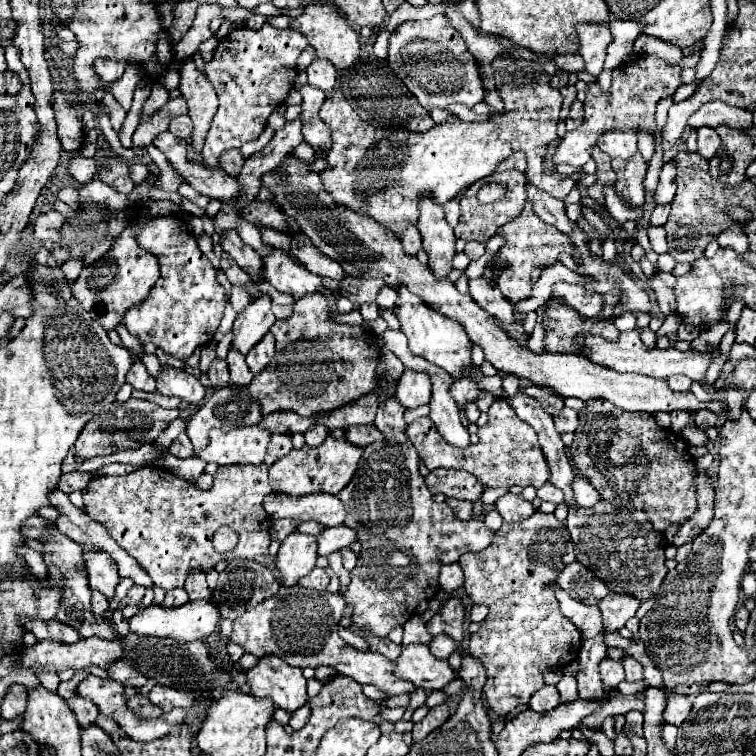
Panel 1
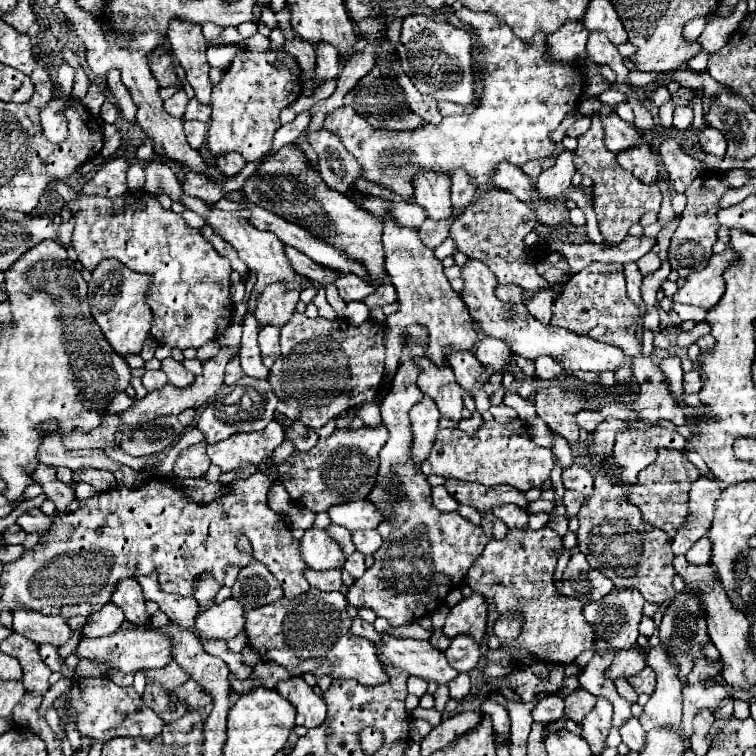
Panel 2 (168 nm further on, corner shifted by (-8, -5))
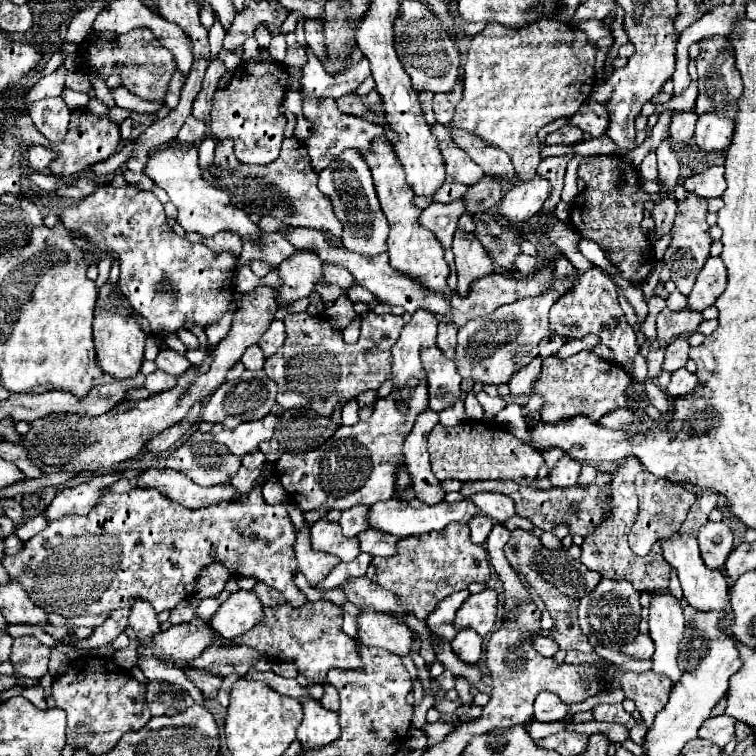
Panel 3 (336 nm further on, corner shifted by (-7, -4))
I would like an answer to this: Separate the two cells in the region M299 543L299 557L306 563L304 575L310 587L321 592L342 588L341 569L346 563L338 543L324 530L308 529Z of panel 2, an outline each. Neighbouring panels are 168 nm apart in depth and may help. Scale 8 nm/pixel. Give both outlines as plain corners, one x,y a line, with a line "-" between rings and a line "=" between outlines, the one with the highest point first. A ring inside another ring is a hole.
308,529
298,543
299,557
312,570
342,569
346,563
338,543
328,536
326,529
=
306,568
304,575
310,587
317,588
321,592
335,592
342,588
341,569
315,571

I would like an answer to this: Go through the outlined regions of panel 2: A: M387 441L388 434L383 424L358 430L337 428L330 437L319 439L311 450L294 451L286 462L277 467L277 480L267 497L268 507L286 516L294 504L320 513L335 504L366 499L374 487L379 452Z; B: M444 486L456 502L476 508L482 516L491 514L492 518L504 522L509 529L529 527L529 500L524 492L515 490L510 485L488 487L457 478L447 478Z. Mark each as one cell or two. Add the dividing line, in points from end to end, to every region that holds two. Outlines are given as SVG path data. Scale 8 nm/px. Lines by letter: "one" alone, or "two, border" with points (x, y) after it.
A: two, border (277, 480), (289, 495), (292, 504)
B: two, border (526, 509), (523, 506), (509, 502), (495, 506), (490, 511), (491, 513)

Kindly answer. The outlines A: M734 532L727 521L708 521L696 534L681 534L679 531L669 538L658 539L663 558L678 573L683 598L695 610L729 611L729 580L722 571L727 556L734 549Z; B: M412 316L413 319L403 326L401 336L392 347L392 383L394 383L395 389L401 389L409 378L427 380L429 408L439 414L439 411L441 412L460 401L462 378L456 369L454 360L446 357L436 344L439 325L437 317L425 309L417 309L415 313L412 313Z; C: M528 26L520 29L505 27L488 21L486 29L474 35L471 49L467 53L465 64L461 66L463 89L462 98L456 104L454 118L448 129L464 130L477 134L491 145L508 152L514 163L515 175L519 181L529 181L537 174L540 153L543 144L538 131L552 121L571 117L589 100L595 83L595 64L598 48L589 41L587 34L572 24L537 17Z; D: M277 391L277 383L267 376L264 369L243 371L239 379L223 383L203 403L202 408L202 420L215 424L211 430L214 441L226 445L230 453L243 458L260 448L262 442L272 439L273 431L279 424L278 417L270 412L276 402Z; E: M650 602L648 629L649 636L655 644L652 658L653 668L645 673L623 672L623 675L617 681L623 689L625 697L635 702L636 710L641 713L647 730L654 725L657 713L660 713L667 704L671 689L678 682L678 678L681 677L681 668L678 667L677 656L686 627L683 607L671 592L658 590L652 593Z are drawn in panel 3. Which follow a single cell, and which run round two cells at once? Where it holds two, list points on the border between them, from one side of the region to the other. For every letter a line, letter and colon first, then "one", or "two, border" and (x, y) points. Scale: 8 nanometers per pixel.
A: two, border (696, 534), (701, 559), (710, 568), (721, 570)
B: two, border (435, 344), (425, 345), (420, 350), (420, 361), (426, 374), (426, 379)
C: one
D: two, border (270, 412), (260, 418), (242, 420), (232, 428), (225, 428), (219, 423), (215, 424)
E: two, border (652, 670), (660, 671), (675, 683)

